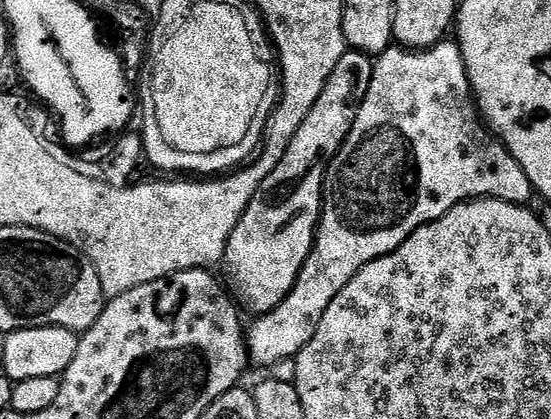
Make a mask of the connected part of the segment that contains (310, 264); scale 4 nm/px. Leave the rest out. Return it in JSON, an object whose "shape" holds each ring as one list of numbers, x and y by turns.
{"shape":[[443,40,435,46,429,46,427,50,408,50,397,44,391,45,390,49,374,58,372,84,368,84,368,92,360,104,356,124,352,124,352,132,348,132,338,154,326,168,326,182,322,185,322,215,318,221,314,247,308,260,304,260,304,268,300,268,300,276,296,276,296,284,292,292,288,292,288,296,276,308,272,308,272,312,259,314,251,321,254,322,251,326,249,323,246,330,249,361,253,365,255,362,258,366,269,368,280,360,298,355,308,344,308,340,316,336,316,328,320,328,320,320,324,320,324,312,328,312,328,304,332,304,332,300,340,296,340,288,344,288,344,284,348,284,348,280,352,280,352,276,356,276,356,272,360,272,360,268,364,268,372,260,400,248,400,244,404,244,404,240,408,240,408,236,412,236,412,232,416,232,421,226,440,220,440,216,444,216,462,202,469,202,471,198,495,198,520,206,529,203,530,194,532,195,532,187,524,168,520,168,520,164,491,133,475,103,474,92,470,89,470,81,466,75,464,56,460,52,457,41]]}

